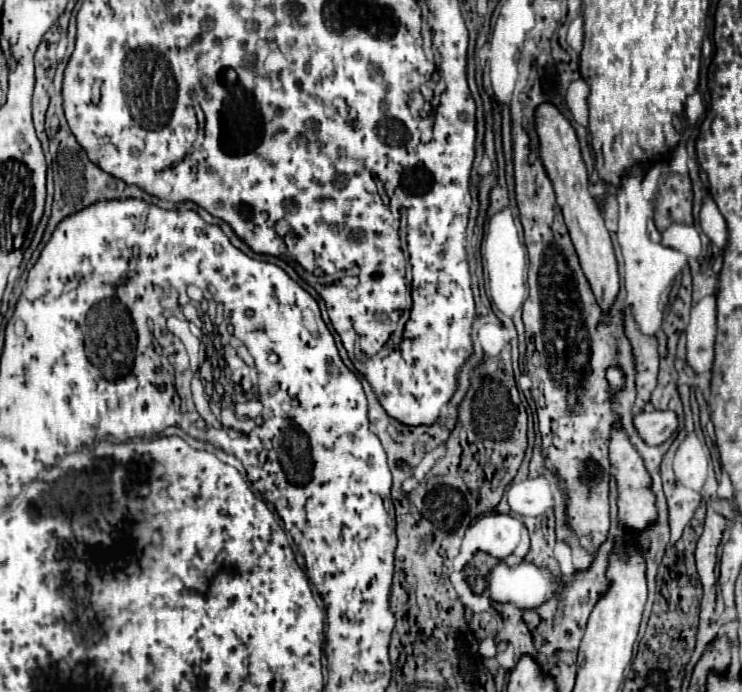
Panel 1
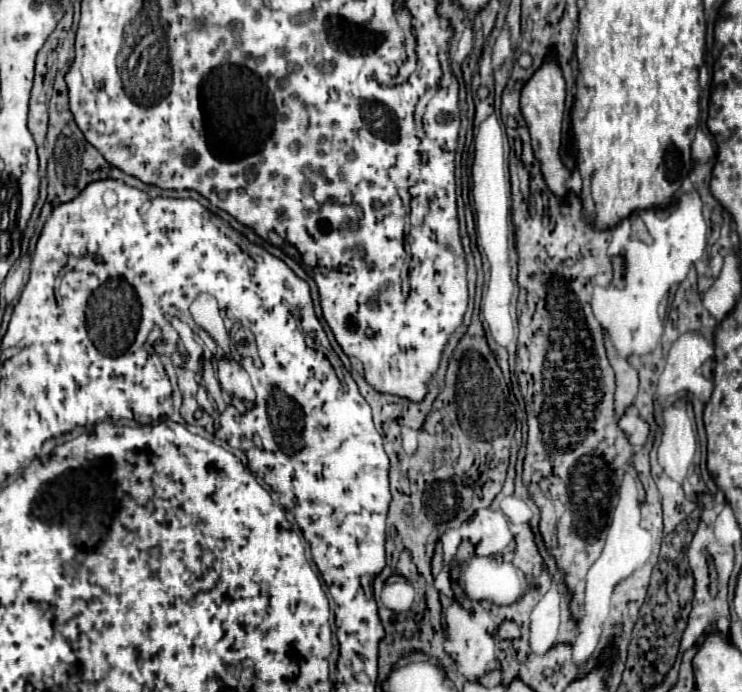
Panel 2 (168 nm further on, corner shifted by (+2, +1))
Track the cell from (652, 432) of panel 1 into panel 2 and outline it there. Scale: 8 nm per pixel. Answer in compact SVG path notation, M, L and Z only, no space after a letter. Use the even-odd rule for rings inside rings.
M628 411L620 421L618 425L622 427L622 431L626 433L628 441L636 447L642 447L646 441L648 441L648 435L650 435L650 425L646 421L642 421L642 417L638 417L638 413L634 411Z

